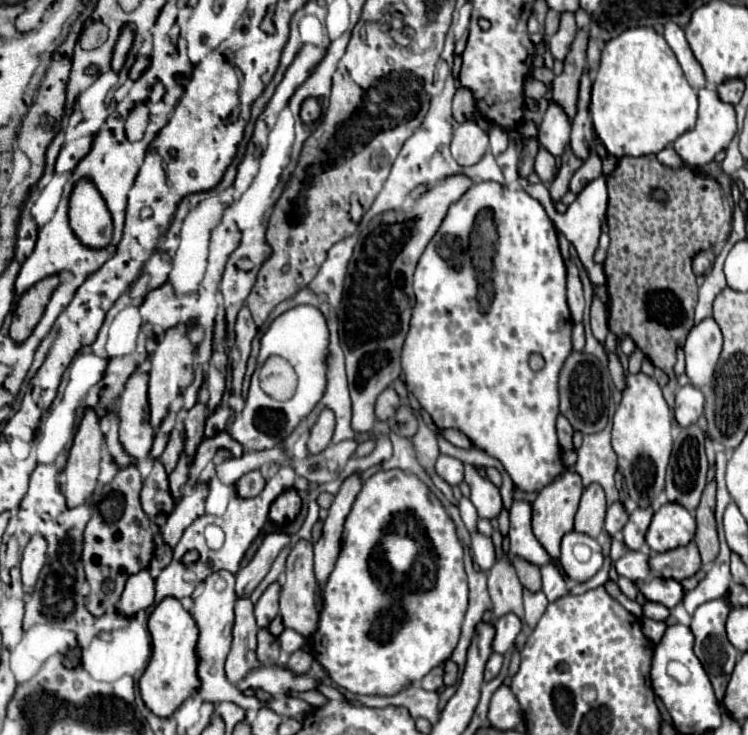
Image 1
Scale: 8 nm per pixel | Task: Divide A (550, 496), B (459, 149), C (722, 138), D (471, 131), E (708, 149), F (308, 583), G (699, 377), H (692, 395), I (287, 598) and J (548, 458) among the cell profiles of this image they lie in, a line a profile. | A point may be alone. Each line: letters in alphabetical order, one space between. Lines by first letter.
A
B D
C E
F I
G
H
J

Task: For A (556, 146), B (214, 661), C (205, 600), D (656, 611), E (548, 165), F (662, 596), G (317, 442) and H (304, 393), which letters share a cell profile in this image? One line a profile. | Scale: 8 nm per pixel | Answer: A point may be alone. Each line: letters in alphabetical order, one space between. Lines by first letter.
A
B C
D
E
F
G
H

